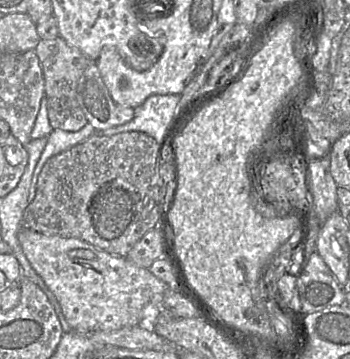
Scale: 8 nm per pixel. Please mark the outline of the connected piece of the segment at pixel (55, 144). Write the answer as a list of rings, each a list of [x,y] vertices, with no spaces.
[[[87,123],[82,129],[78,131],[63,131],[63,130],[53,130],[47,140],[47,144],[38,160],[38,163],[34,169],[32,180],[30,196],[28,197],[28,202],[32,202],[36,196],[37,190],[37,180],[38,176],[44,166],[45,162],[52,156],[57,155],[81,142],[88,139],[90,136],[96,133],[94,127]]]

